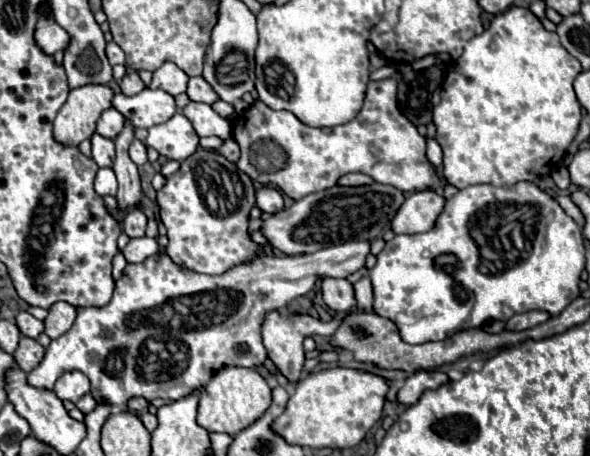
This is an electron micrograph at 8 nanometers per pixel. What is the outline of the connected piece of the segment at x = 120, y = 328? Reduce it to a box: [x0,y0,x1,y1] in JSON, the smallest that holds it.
[28,242,370,408]

